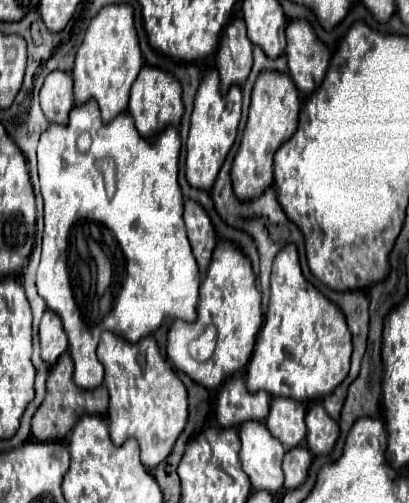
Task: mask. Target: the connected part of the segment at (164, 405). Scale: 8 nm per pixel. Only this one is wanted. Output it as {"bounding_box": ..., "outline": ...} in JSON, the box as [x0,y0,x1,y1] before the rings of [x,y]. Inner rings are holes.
{"bounding_box":[97,331,187,469],"outline":[[[105,331],[97,349],[97,357],[105,365],[103,385],[109,392],[109,435],[121,447],[129,437],[135,437],[141,447],[141,463],[147,469],[157,467],[173,449],[177,437],[187,423],[187,389],[175,375],[171,365],[161,357],[155,341],[147,339],[147,373],[137,359],[137,349],[129,341]]]}

